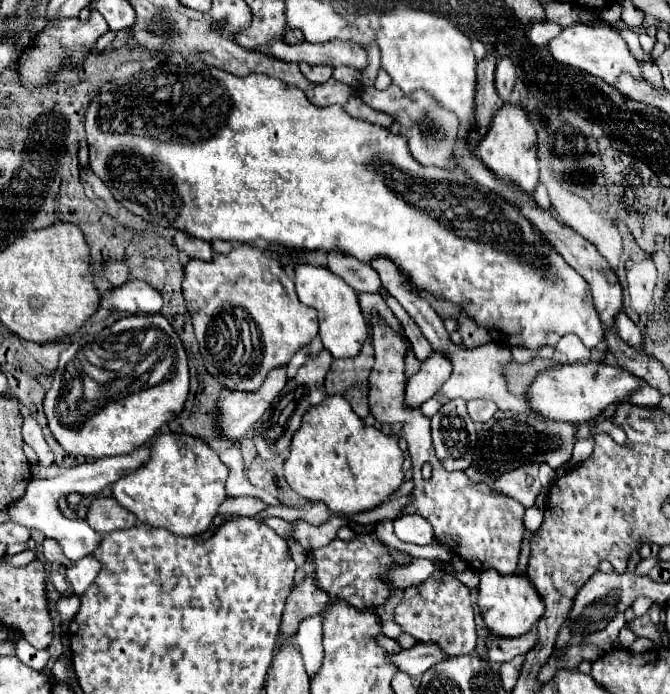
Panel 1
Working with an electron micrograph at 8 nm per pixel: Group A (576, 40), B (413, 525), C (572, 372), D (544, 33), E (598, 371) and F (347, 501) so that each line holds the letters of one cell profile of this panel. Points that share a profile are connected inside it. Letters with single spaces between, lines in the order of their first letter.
A
B
C E
D
F

